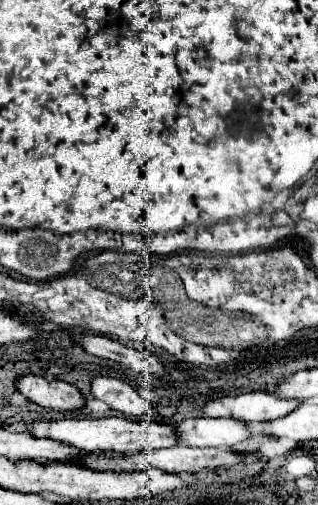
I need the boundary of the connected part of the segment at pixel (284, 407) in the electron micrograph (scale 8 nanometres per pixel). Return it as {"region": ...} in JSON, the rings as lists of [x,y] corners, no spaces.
{"region":[[[252,391],[252,393],[242,393],[242,395],[228,395],[220,397],[214,401],[208,401],[202,411],[206,417],[228,417],[228,419],[240,419],[250,423],[264,423],[278,419],[292,409],[296,409],[300,403],[298,401],[288,401],[288,399],[278,399],[268,393]]]}

